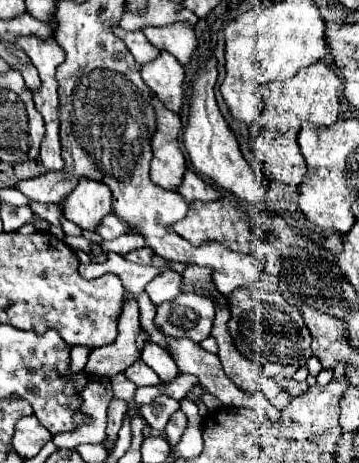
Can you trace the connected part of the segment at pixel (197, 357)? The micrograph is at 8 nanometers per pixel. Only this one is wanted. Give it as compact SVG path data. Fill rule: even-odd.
M165 335L165 341L169 345L169 353L173 357L173 361L177 363L179 371L181 373L191 373L199 379L201 385L205 385L213 395L219 395L219 399L223 399L223 403L227 403L229 407L251 407L251 409L263 409L263 413L269 417L269 421L279 421L279 411L263 397L263 395L243 395L243 391L239 391L235 387L235 383L231 383L231 379L225 375L221 363L219 363L219 357L209 353L209 351L203 351L203 347L197 343L197 341L191 341L191 339L177 339L177 337L171 337L171 335Z

